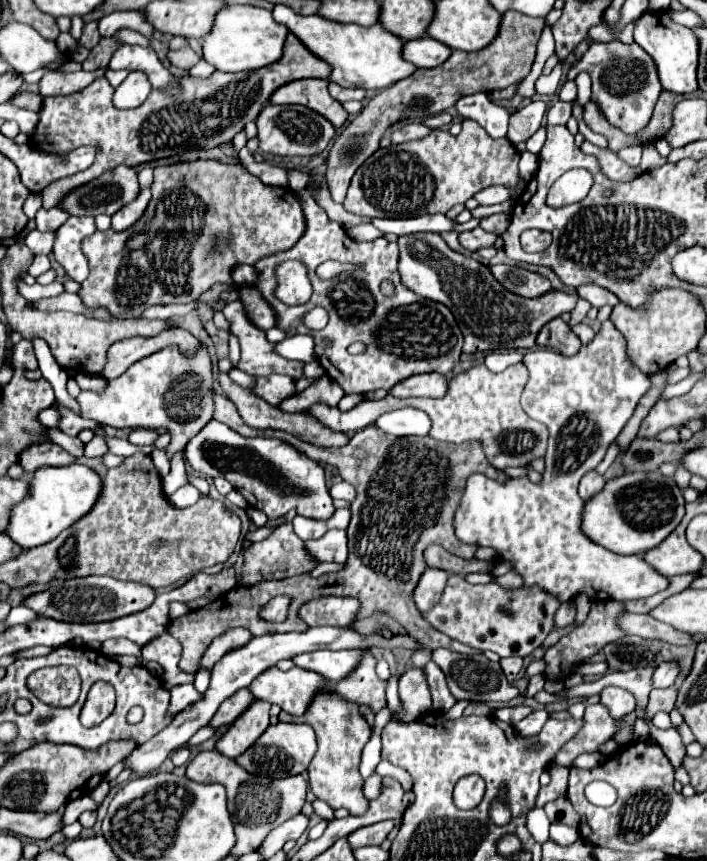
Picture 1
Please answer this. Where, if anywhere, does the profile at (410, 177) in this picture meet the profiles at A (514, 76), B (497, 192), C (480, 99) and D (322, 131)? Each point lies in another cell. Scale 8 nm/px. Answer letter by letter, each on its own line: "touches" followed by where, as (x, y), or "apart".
A: touches (354, 173)
B: touches (495, 184)
C: touches (484, 129)
D: apart

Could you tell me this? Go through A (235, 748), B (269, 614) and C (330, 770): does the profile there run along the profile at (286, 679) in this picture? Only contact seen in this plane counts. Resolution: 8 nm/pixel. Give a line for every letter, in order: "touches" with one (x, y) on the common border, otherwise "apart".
A: touches (263, 700)
B: apart
C: touches (307, 704)

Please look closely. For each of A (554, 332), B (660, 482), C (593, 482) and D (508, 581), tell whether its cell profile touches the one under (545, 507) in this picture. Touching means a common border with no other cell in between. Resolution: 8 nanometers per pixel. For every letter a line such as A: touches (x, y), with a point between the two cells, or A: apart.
A: touches (560, 352)
B: touches (595, 542)
C: touches (579, 482)
D: touches (519, 576)

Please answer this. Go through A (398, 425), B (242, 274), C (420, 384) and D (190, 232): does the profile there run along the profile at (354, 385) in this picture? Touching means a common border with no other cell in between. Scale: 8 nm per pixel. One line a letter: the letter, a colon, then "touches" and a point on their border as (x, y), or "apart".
A: apart
B: touches (256, 274)
C: touches (417, 374)
D: touches (296, 239)

